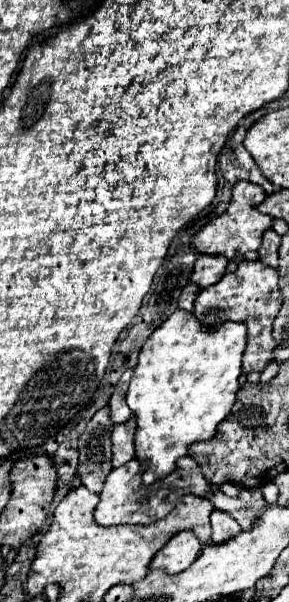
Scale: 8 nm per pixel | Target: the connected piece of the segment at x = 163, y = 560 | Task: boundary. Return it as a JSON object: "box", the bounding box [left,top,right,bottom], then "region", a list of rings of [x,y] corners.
{"box":[151,531,203,573],"region":[[[181,531],[163,547],[163,551],[159,551],[153,557],[151,569],[165,569],[167,573],[179,573],[199,557],[201,549],[203,545],[191,531]]]}

